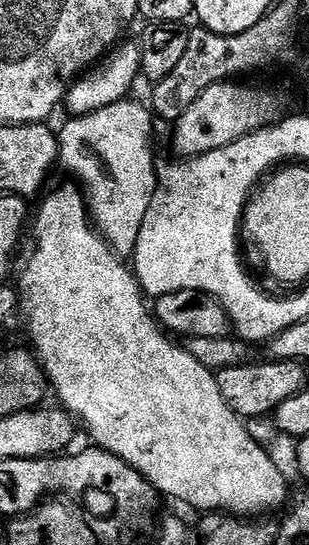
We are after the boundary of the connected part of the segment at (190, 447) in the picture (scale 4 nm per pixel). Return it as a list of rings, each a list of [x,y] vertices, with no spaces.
[[[74,183],[62,185],[55,193],[47,192],[37,202],[38,214],[33,214],[32,229],[34,225],[34,246],[26,253],[22,266],[17,266],[18,285],[16,292],[20,298],[20,317],[27,321],[26,333],[30,336],[29,348],[42,364],[46,372],[46,380],[49,388],[59,397],[61,408],[77,419],[84,428],[90,432],[90,437],[95,446],[106,449],[112,455],[116,455],[124,463],[128,463],[146,480],[163,498],[175,497],[194,509],[203,509],[210,513],[213,509],[223,509],[223,514],[233,515],[238,519],[258,519],[261,513],[270,513],[273,509],[281,510],[287,504],[286,477],[278,470],[278,465],[262,450],[262,445],[246,430],[247,422],[238,417],[224,403],[222,387],[218,383],[215,370],[204,367],[204,363],[196,363],[192,355],[172,340],[158,324],[147,298],[138,285],[138,279],[134,276],[131,266],[123,258],[119,257],[101,233],[94,228],[89,210],[86,208],[86,200],[80,192],[79,186]]]

